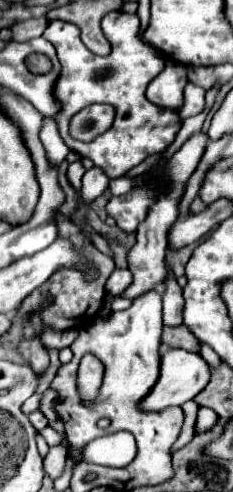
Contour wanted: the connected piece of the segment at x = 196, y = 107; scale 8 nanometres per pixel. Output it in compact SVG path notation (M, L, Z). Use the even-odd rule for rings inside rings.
M187 83L187 87L185 87L185 103L179 109L181 119L197 115L203 109L205 109L205 89L195 85L195 83Z

